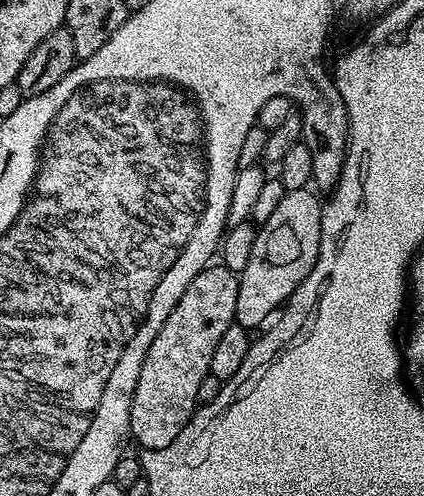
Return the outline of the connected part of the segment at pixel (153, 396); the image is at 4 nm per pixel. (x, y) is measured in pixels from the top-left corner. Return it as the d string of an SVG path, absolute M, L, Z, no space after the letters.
M223 265L203 266L200 274L195 275L182 287L182 296L179 303L172 309L171 315L163 318L162 327L154 335L154 340L149 343L146 355L140 361L136 389L130 396L130 429L129 434L139 443L139 448L147 451L164 449L164 445L172 445L176 437L188 425L199 406L198 394L200 381L210 374L212 353L220 342L220 337L227 332L228 327L236 323L236 301L238 300L239 276Z

